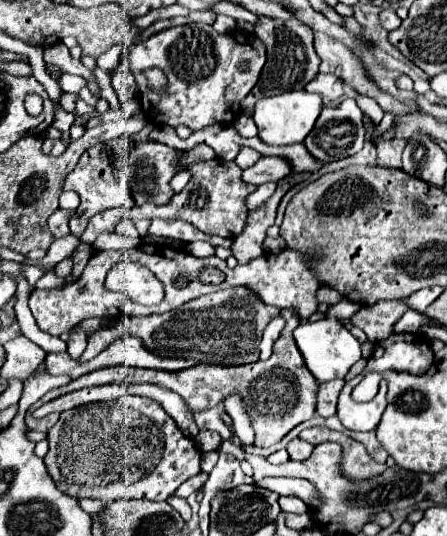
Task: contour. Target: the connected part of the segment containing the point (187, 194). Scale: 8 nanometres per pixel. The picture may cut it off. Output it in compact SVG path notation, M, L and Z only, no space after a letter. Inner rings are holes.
M219 158L191 164L191 168L187 168L187 170L193 174L191 182L179 194L175 194L169 204L165 204L165 206L153 206L153 204L135 206L129 212L129 216L133 220L137 220L137 218L149 218L149 220L151 218L179 218L179 220L185 220L185 222L193 224L197 230L207 232L207 234L217 234L223 238L237 236L243 230L243 224L247 218L245 200L253 192L255 186L243 184L243 180L239 180L241 168L235 162L223 162Z

